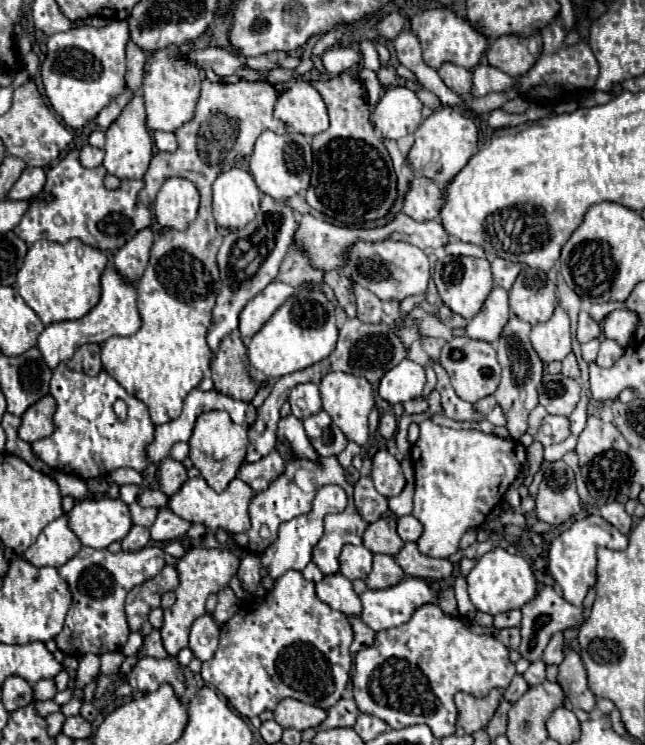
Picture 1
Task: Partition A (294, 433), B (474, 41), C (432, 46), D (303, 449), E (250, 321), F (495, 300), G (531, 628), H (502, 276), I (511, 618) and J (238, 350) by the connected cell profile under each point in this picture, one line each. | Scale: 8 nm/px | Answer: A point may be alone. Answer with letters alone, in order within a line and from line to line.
A D
B C
E
F
G
H
I
J

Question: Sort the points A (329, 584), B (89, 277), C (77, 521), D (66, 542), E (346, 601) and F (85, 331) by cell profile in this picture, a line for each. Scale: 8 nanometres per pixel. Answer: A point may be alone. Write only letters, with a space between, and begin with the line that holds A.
A E
B
C
D
F

